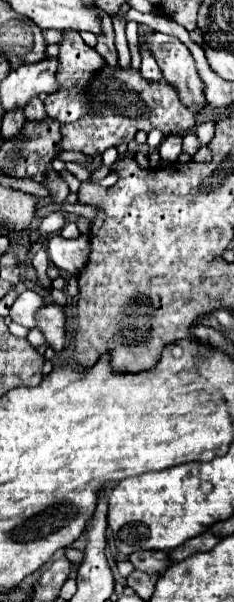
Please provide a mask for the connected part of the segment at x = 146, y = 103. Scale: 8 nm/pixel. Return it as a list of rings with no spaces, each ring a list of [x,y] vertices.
[[[104,65],[94,73],[86,89],[86,99],[88,113],[78,121],[60,127],[62,151],[80,151],[88,157],[94,157],[102,155],[110,147],[128,143],[138,131],[148,133],[152,129],[160,129],[164,135],[180,135],[184,131],[190,131],[190,127],[194,127],[198,119],[198,111],[188,109],[170,83],[148,81],[134,67],[122,69],[120,65]]]

